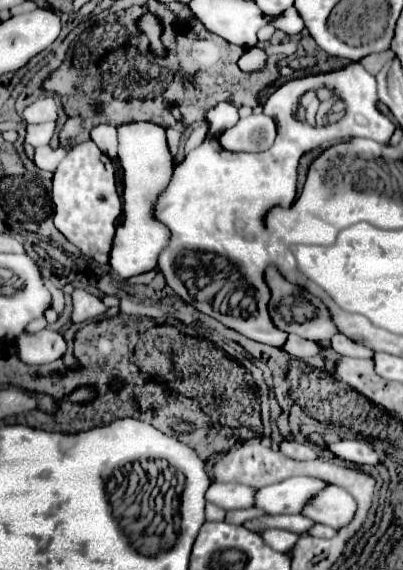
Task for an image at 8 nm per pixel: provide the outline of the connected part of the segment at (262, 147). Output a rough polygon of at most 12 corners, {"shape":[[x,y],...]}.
{"shape":[[265,114],[239,120],[221,136],[231,152],[265,152],[275,122]]}

